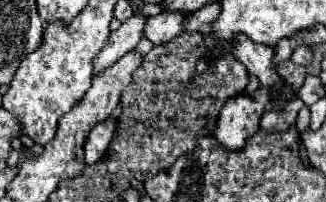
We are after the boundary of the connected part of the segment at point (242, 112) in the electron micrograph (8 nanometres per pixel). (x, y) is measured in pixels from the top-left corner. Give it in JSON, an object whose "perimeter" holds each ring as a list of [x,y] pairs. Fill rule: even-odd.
{"perimeter":[[[258,89],[254,95],[238,95],[228,99],[218,115],[214,139],[224,149],[242,149],[246,141],[258,131],[262,111],[268,101],[268,89]]]}

